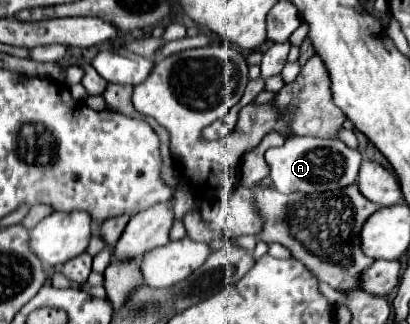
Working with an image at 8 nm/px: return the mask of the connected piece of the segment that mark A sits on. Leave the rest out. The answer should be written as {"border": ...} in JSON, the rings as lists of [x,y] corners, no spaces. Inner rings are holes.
{"border":[[[291,137],[283,147],[267,149],[265,159],[271,167],[271,179],[279,193],[315,193],[315,191],[335,191],[349,187],[357,179],[361,165],[361,153],[349,149],[339,139],[321,137]]]}

